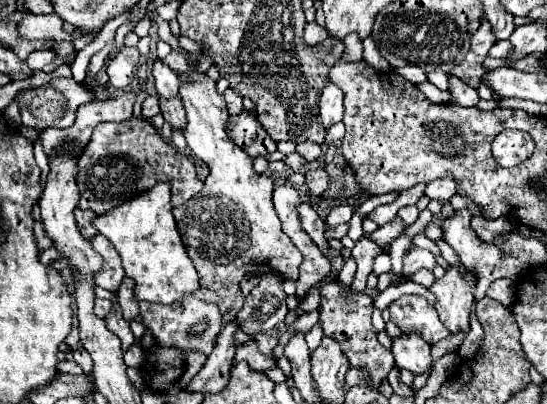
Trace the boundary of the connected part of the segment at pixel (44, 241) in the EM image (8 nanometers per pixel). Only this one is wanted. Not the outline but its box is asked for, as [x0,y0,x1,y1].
[34,221,53,250]

